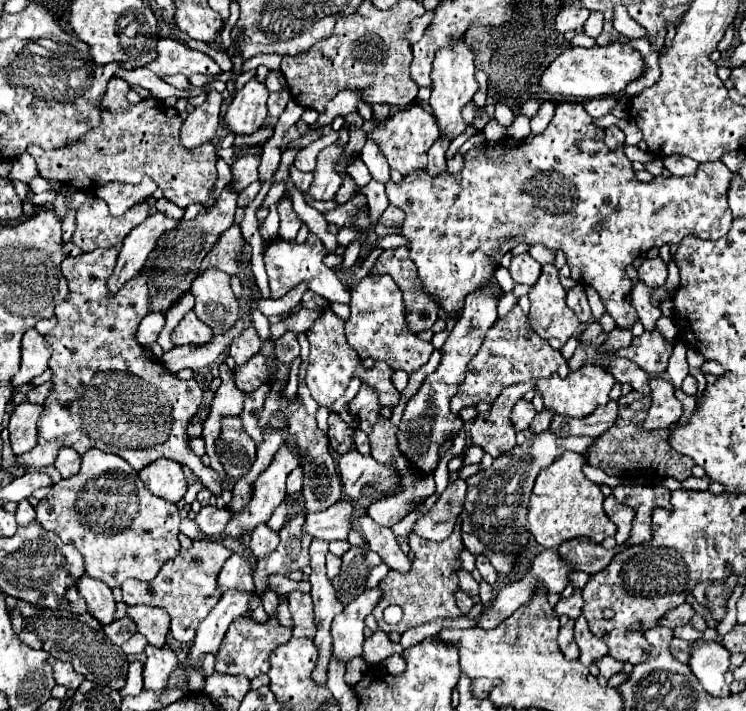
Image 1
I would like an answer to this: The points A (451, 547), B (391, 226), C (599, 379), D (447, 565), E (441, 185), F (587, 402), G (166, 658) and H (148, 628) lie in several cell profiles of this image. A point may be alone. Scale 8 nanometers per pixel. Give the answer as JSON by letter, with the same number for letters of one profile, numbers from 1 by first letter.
{"A":1,"B":2,"C":3,"D":1,"E":4,"F":3,"G":5,"H":6}

